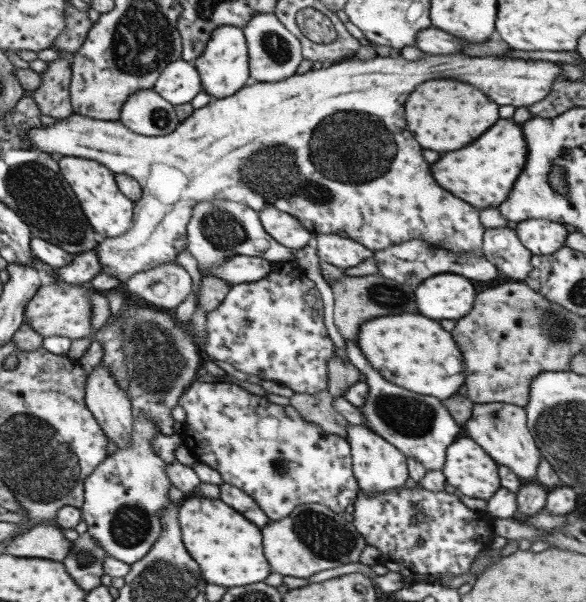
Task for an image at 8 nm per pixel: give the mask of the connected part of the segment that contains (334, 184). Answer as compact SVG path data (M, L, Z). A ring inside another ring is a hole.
M425 56L417 62L405 62L403 58L387 58L377 57L372 60L357 60L350 58L349 60L339 61L336 64L331 64L327 68L321 67L317 70L309 70L306 73L299 75L293 74L283 80L277 82L252 82L245 84L237 92L231 96L221 97L218 99L212 98L209 103L201 108L192 109L192 113L182 120L173 132L163 136L141 136L136 132L131 132L124 124L118 120L97 120L89 118L85 115L71 114L67 118L57 119L52 125L43 125L39 128L30 128L26 130L26 142L30 146L35 146L41 152L51 154L57 152L61 156L72 156L94 160L103 167L108 168L114 174L122 174L134 178L141 187L142 193L139 200L133 202L132 206L132 221L130 227L118 237L103 237L98 240L94 247L97 254L97 261L101 267L101 273L111 275L117 278L119 283L125 283L127 279L137 272L149 270L155 266L164 264L165 262L174 261L178 252L186 248L186 224L190 219L190 212L195 208L197 203L210 201L213 199L229 199L235 203L245 204L246 207L259 212L263 207L274 206L281 212L286 212L294 216L305 230L308 230L313 236L317 234L339 234L343 232L347 238L362 244L370 251L383 250L393 244L399 244L406 240L419 239L445 250L457 252L476 252L482 251L482 234L483 226L478 219L478 210L471 204L463 202L460 198L449 194L446 190L434 182L430 170L427 168L427 162L421 158L421 148L419 144L413 140L413 136L407 132L405 128L405 118L403 118L403 100L407 98L407 94L421 82L425 80L435 80L435 78L453 78L453 80L461 80L467 82L475 88L479 88L489 100L493 100L499 106L519 106L528 107L530 104L539 102L551 88L551 84L557 75L561 74L561 67L555 62L544 62L543 60L501 60L501 58L493 58L493 56L483 56L483 58L467 58L467 56Z

